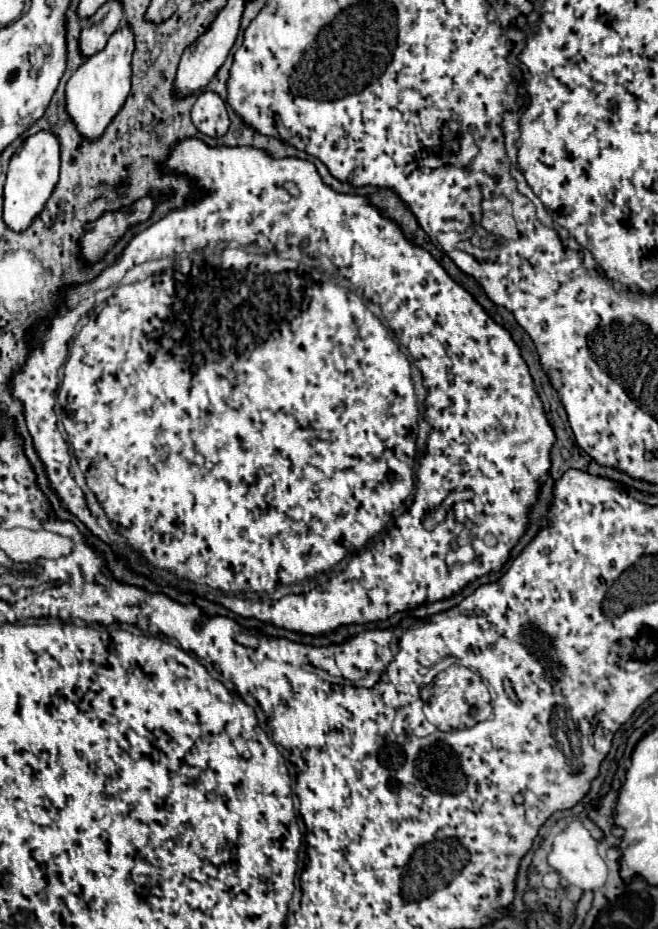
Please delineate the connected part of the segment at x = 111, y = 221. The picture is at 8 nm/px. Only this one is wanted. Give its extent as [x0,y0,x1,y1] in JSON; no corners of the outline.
[81,198,157,262]

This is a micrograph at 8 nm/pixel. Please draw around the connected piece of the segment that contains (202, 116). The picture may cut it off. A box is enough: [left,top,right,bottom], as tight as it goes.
[191,92,229,136]

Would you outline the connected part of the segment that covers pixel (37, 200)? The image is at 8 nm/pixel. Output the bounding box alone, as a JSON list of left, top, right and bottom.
[3,130,59,232]

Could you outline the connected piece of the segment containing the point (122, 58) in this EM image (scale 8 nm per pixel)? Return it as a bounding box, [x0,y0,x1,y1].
[67,24,135,140]

